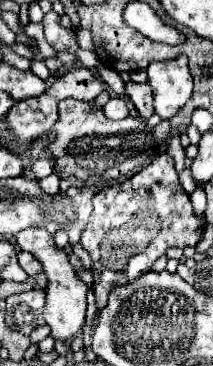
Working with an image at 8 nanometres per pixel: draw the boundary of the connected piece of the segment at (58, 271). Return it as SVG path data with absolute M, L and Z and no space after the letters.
M24 229L16 235L16 247L22 251L32 253L44 267L44 275L48 277L46 283L46 305L44 305L44 321L52 329L52 337L60 341L70 341L84 325L86 317L86 283L80 279L80 275L74 271L74 267L68 261L68 255L64 249L56 247L54 237L46 229Z

